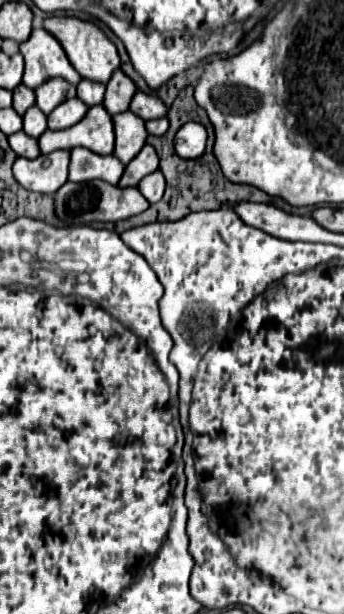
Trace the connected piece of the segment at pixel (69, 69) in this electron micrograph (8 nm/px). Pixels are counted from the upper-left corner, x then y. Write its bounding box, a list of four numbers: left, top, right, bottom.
[20,28,82,88]

